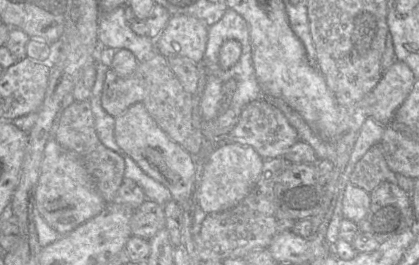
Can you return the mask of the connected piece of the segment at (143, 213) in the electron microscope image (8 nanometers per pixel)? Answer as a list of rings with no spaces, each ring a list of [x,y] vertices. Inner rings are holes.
[[[146,199],[131,219],[131,234],[149,240],[165,227],[164,209],[158,203]]]

